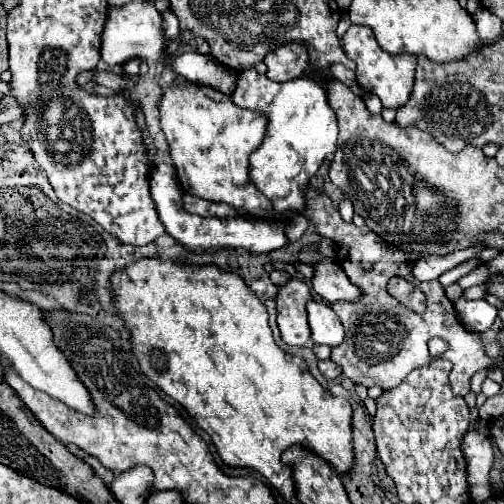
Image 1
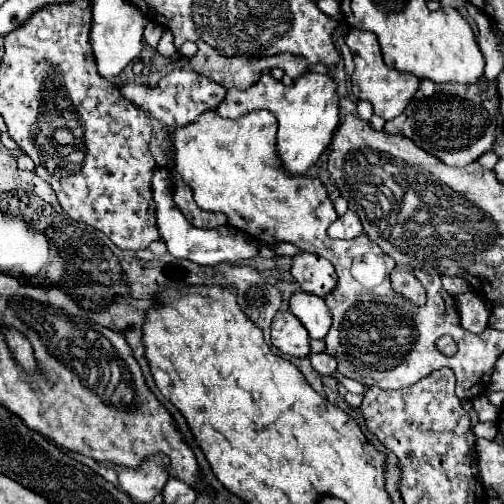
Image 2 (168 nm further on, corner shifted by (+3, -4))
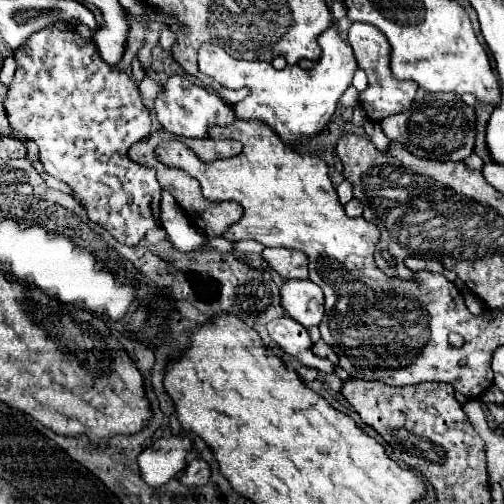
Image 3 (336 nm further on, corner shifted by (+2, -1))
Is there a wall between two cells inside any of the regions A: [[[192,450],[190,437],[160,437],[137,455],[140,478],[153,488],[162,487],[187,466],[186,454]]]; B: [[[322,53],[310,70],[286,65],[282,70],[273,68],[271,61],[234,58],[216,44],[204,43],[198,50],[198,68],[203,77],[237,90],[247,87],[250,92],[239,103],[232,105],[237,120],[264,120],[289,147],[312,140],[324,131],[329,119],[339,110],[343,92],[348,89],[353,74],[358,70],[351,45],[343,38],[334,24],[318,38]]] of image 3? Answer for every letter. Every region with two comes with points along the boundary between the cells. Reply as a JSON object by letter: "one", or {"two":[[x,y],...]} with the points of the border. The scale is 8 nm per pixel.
{"A":"one","B":"one"}

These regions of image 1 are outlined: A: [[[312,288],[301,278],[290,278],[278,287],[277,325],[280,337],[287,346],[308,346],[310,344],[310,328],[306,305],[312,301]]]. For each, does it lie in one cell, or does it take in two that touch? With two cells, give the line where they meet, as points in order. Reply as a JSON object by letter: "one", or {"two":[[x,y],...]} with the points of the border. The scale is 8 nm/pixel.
{"A":"one"}

